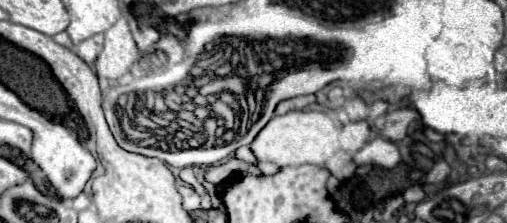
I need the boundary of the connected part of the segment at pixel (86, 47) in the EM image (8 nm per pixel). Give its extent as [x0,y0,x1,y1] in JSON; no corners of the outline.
[76,38,102,66]

